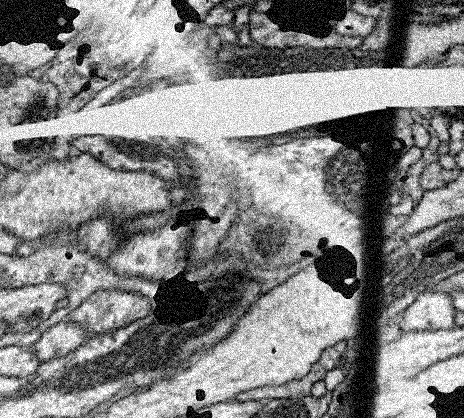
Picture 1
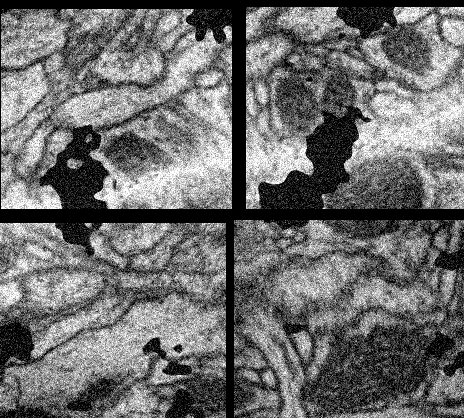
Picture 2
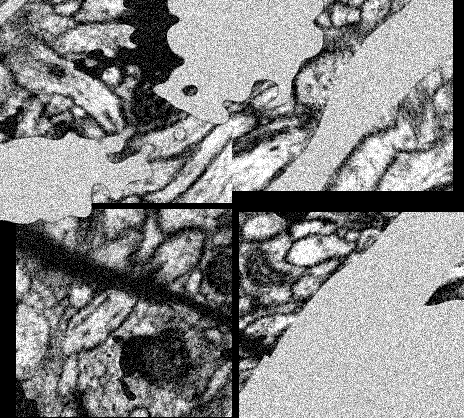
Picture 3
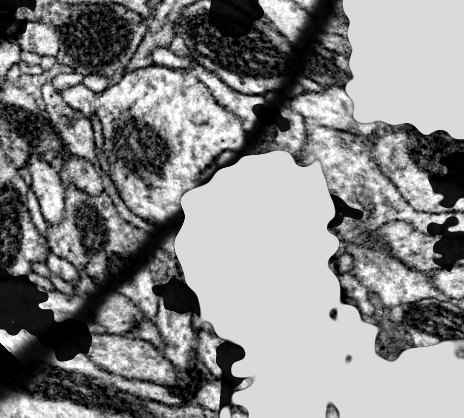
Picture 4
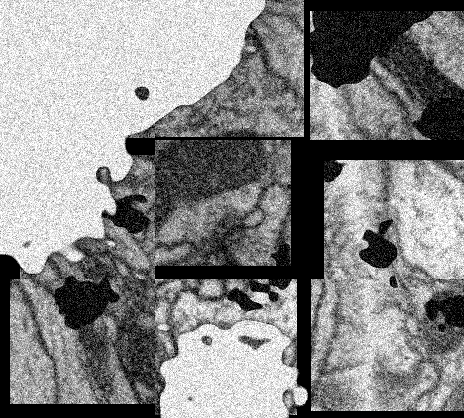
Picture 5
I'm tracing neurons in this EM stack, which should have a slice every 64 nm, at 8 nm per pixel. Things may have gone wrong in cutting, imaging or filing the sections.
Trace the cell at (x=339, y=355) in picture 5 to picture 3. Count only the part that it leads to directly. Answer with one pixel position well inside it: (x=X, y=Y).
(x=313, y=279)

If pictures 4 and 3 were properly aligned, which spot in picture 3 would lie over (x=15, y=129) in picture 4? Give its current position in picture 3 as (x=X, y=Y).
(x=453, y=290)

